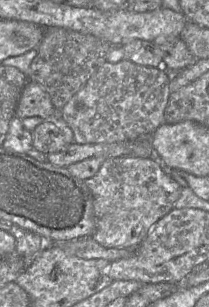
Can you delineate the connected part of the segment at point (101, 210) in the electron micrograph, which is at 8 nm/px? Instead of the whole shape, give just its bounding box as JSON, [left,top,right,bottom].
[83,155,183,249]

